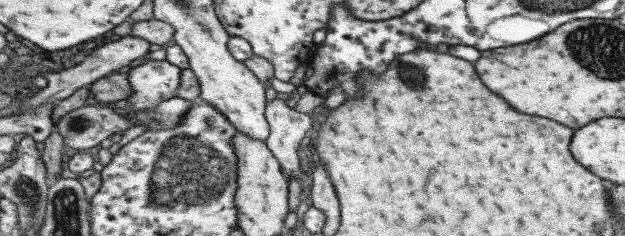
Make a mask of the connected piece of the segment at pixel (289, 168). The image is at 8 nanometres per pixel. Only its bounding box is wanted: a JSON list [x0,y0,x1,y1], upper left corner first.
[266,98,314,177]

